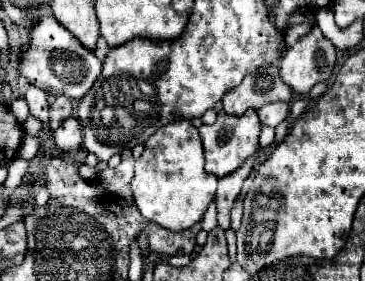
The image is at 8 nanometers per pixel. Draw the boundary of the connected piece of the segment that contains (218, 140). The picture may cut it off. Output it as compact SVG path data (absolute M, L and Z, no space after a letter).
M253 109L245 111L241 117L227 115L225 111L217 113L217 121L213 125L201 125L199 135L203 139L205 147L205 171L215 175L215 177L225 177L233 173L249 155L255 155L259 151L259 133L261 133L261 123L259 117Z

